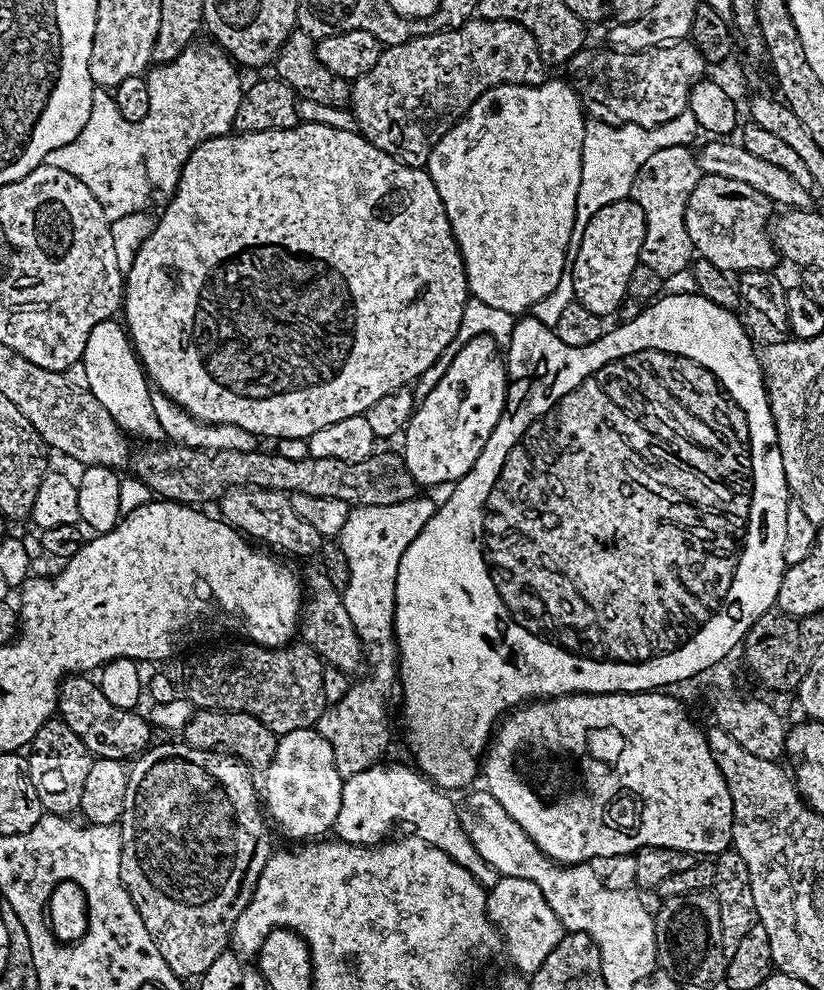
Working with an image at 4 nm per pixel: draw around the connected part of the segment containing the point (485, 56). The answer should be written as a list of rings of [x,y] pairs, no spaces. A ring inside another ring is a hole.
[[[473,18],[462,26],[450,28],[446,32],[435,32],[429,36],[414,36],[411,40],[401,44],[387,45],[381,51],[378,62],[374,62],[374,66],[370,66],[370,70],[366,74],[362,74],[362,78],[351,81],[350,111],[355,127],[360,135],[367,138],[374,146],[378,146],[378,150],[390,154],[390,158],[394,158],[400,164],[405,164],[411,168],[424,168],[427,165],[430,154],[434,150],[434,146],[463,116],[468,115],[470,106],[482,93],[499,84],[542,84],[546,79],[544,71],[546,71],[546,65],[542,54],[534,42],[534,38],[522,26],[518,26],[514,22],[506,22],[505,20],[481,20]]]

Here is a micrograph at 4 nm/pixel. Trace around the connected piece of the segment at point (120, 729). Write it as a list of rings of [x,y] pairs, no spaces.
[[[73,674],[60,681],[59,719],[70,726],[70,730],[74,730],[78,738],[82,738],[93,757],[128,762],[145,751],[149,747],[148,739],[151,738],[153,729],[149,721],[138,713],[139,711],[119,708],[106,702],[106,694],[102,694],[99,683],[87,675]]]

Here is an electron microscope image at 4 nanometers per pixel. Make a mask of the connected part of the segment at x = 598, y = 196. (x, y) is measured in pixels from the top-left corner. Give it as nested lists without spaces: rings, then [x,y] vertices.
[[[692,112],[678,114],[670,122],[653,128],[643,128],[633,124],[607,124],[601,120],[589,119],[584,126],[582,138],[582,182],[578,186],[578,202],[574,230],[570,234],[569,257],[578,254],[578,246],[582,246],[582,230],[586,230],[586,222],[602,210],[610,202],[625,199],[632,191],[632,183],[646,163],[650,154],[658,154],[658,150],[666,150],[666,146],[691,145],[696,135],[701,135],[702,129]]]

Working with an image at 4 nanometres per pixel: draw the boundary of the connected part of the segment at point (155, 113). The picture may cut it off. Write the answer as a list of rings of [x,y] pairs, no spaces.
[[[215,43],[188,45],[174,62],[161,64],[151,69],[150,114],[142,118],[142,122],[126,122],[122,114],[118,114],[118,106],[114,102],[111,91],[107,88],[93,87],[90,118],[86,118],[86,126],[74,138],[74,142],[66,142],[66,146],[58,146],[58,150],[50,150],[46,154],[45,164],[58,166],[58,170],[66,170],[66,174],[74,174],[98,198],[108,221],[126,218],[126,214],[148,212],[148,203],[163,206],[176,195],[176,187],[188,155],[204,140],[209,140],[221,133],[233,131],[232,119],[238,114],[238,102],[242,102],[245,85],[240,84],[241,73],[237,65],[226,55],[223,48]]]

